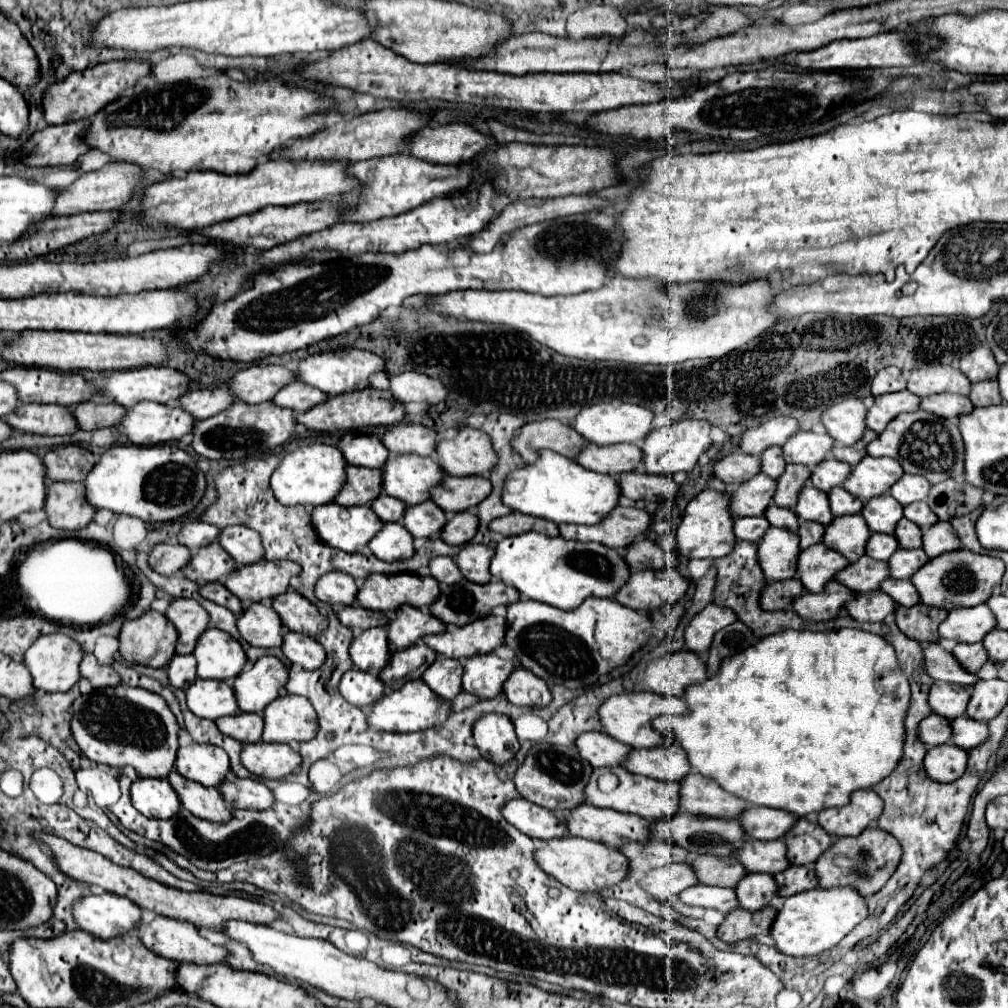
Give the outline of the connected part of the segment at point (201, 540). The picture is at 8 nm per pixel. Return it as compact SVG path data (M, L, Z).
M203 521L187 523L181 529L181 533L179 533L179 543L185 545L185 547L189 547L195 553L199 547L207 547L213 541L217 541L219 531L221 531L219 527L209 525L209 523L203 523Z

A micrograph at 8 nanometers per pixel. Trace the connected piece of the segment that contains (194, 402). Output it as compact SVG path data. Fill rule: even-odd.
M217 387L217 389L203 389L203 391L191 391L183 395L177 405L185 407L195 419L203 421L219 411L225 411L235 401L235 395L227 391L227 387Z

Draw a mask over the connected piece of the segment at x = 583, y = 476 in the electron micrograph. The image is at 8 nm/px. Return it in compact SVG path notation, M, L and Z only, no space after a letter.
M541 451L541 457L513 471L503 485L503 503L513 511L561 523L595 525L603 521L619 503L619 483L611 475L601 475L581 467L577 461L567 459L553 451Z

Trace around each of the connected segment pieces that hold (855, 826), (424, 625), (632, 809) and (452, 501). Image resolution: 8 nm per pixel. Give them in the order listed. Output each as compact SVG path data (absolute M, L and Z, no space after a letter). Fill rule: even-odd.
M873 789L855 791L851 803L839 809L819 811L819 825L833 837L855 837L883 813L883 799Z
M403 605L397 609L397 619L389 623L389 641L395 645L395 649L405 649L429 633L433 635L443 631L447 631L447 625L435 619L429 611Z
M601 767L601 769L595 769L593 775L591 775L591 781L589 781L587 789L585 789L585 795L587 795L587 803L591 803L595 807L609 807L609 809L615 809L615 811L621 811L621 813L635 813L635 815L641 815L641 817L645 817L649 821L667 819L667 817L677 815L681 811L681 807L679 807L679 783L649 779L649 777L643 777L643 775L633 775L627 769L623 769L623 767ZM607 771L615 773L617 779L619 779L617 787L611 793L603 793L597 787L599 775L603 775Z
M445 475L443 485L431 489L431 501L439 503L445 513L459 513L477 507L489 493L491 481L487 477L453 477Z

